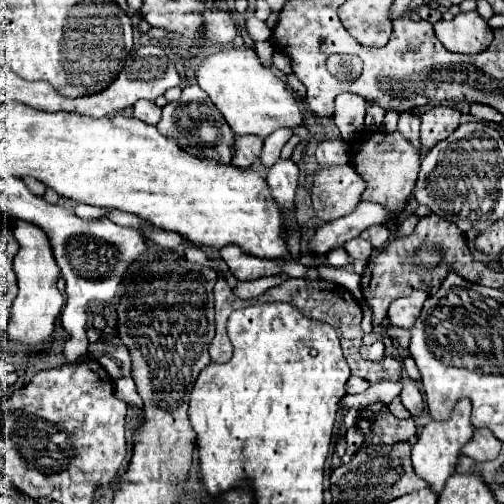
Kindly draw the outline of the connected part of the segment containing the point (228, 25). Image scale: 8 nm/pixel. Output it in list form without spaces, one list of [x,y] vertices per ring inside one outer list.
[[[211,9],[211,11],[205,11],[203,15],[205,15],[205,37],[211,43],[217,43],[223,47],[235,39],[237,27],[227,11]]]

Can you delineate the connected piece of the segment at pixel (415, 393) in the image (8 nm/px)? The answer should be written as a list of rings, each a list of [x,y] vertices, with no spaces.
[[[405,385],[405,387],[403,387],[403,391],[401,391],[401,401],[403,401],[403,405],[411,411],[413,417],[415,417],[415,415],[421,415],[423,409],[425,409],[425,405],[423,405],[423,395],[421,395],[421,391],[419,391],[415,385]]]

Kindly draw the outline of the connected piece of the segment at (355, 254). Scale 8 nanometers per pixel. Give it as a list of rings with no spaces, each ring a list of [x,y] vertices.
[[[355,237],[355,239],[345,243],[345,251],[347,251],[347,255],[349,255],[351,263],[353,263],[357,259],[369,259],[371,253],[373,253],[373,247],[369,245],[369,241],[365,241],[361,237]]]

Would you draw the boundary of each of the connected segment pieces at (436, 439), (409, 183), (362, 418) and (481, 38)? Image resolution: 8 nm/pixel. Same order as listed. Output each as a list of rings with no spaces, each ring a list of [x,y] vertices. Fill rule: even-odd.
[[[463,399],[461,403],[455,405],[449,421],[431,421],[419,435],[417,443],[413,445],[413,451],[411,451],[413,469],[421,479],[425,479],[429,483],[429,489],[437,495],[443,491],[445,481],[455,473],[459,455],[461,455],[461,447],[465,443],[469,443],[469,439],[473,437],[473,425],[469,421],[469,413],[471,413],[471,403],[469,403],[469,399]]]
[[[377,131],[377,133],[371,133],[367,139],[363,139],[361,145],[355,143],[355,153],[351,157],[351,163],[357,169],[357,173],[367,181],[363,201],[389,207],[389,211],[393,211],[393,221],[399,219],[409,201],[409,195],[413,193],[413,187],[419,175],[419,163],[421,163],[419,151],[399,131],[391,135]]]
[[[381,401],[363,407],[359,411],[355,427],[365,437],[363,445],[379,445],[379,443],[393,445],[393,443],[399,443],[399,441],[413,437],[417,431],[415,421],[411,425],[409,419],[393,417],[391,411],[387,409],[387,405]]]
[[[477,11],[473,13],[459,13],[451,21],[437,21],[435,23],[437,39],[455,53],[479,53],[485,51],[493,41],[491,27],[481,19]]]

